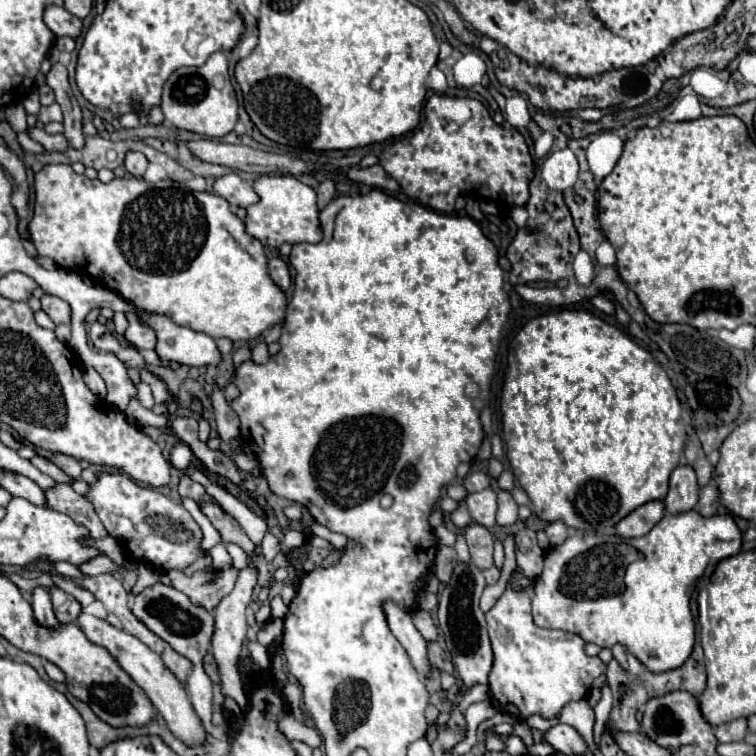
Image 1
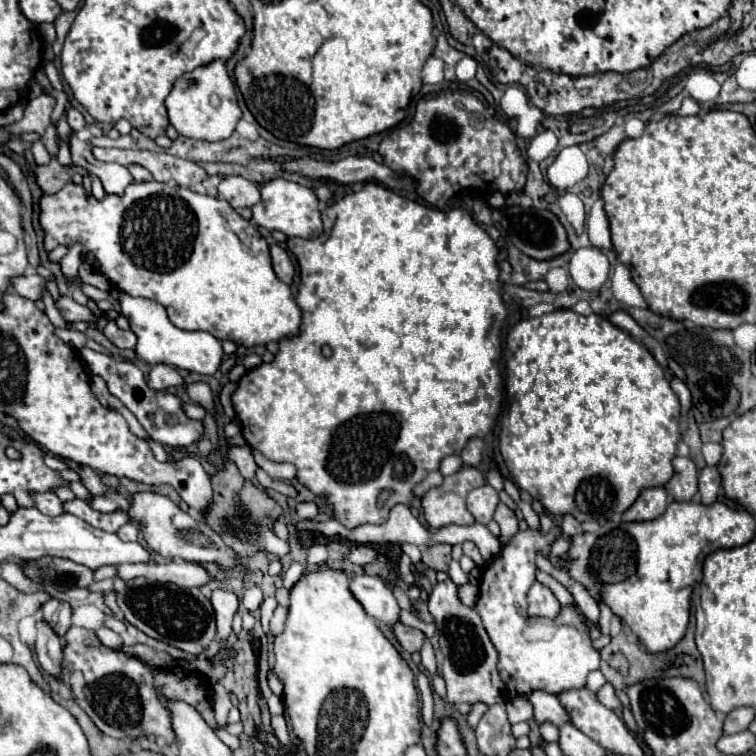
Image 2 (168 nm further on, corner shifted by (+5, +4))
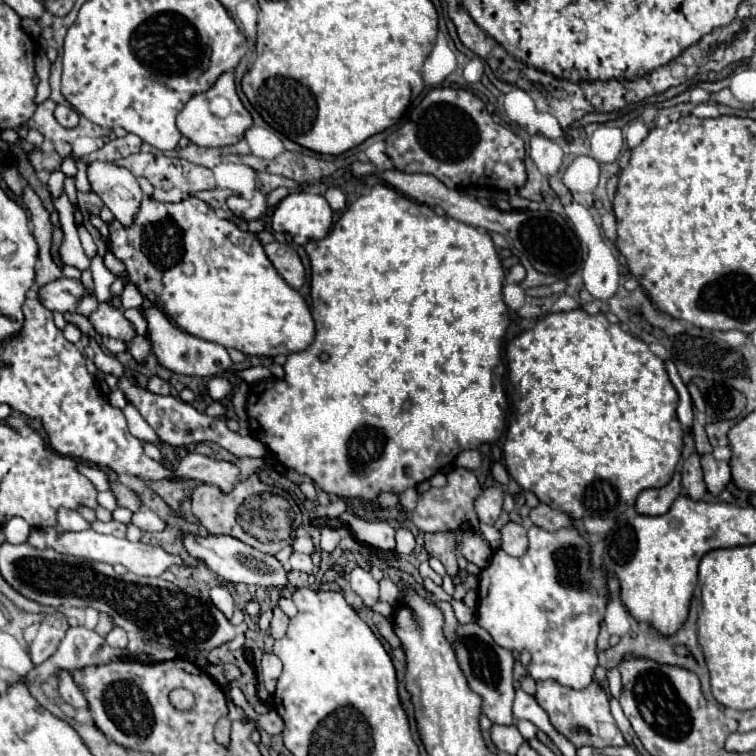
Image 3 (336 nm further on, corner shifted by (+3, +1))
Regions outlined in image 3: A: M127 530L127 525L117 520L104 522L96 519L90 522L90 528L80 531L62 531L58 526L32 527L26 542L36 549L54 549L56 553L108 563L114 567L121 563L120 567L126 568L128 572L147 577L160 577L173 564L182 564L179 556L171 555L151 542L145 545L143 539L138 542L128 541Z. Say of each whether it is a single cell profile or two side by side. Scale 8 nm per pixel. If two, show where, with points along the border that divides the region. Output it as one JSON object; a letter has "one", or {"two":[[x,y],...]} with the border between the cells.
{"A":{"two":[[89,528],[107,534],[125,538]]}}

